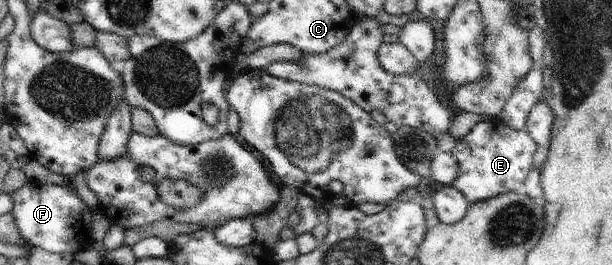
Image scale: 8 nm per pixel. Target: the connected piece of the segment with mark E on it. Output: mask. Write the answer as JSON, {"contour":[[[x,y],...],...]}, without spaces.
{"contour":[[[500,118],[480,121],[453,148],[460,174],[452,186],[474,204],[512,191],[520,192],[531,171],[536,149],[537,144],[527,131],[512,130]]]}

